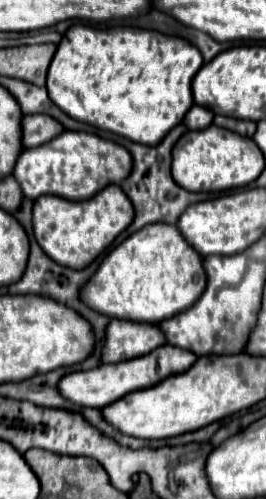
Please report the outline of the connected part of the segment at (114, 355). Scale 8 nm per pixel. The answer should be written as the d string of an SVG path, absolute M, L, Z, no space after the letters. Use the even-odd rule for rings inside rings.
M110 320L100 354L102 364L116 364L152 352L164 344L164 334L154 324L130 324L126 320Z

